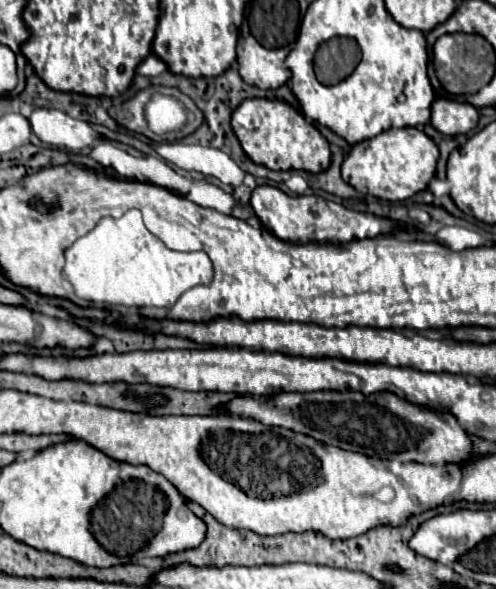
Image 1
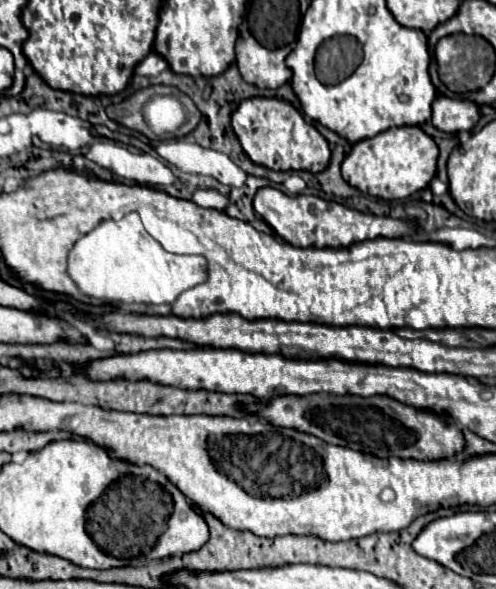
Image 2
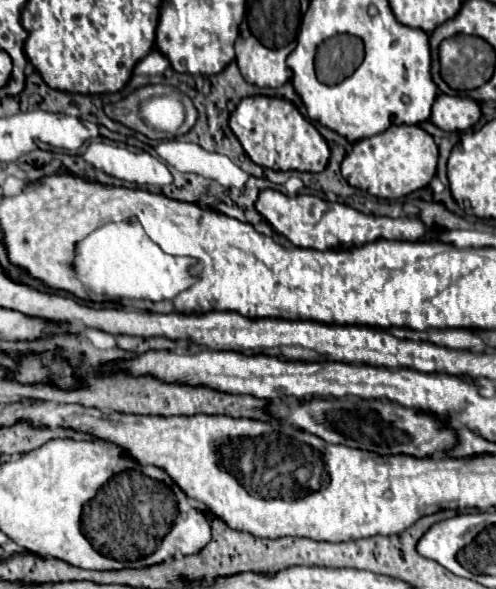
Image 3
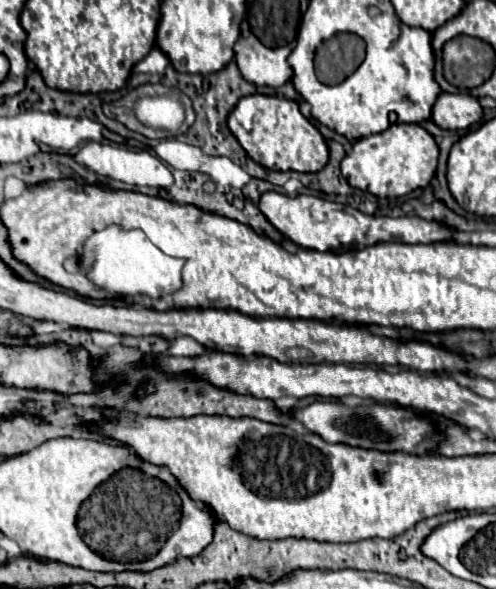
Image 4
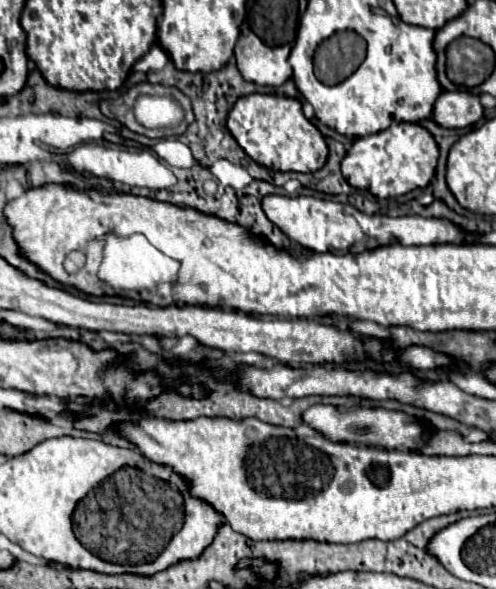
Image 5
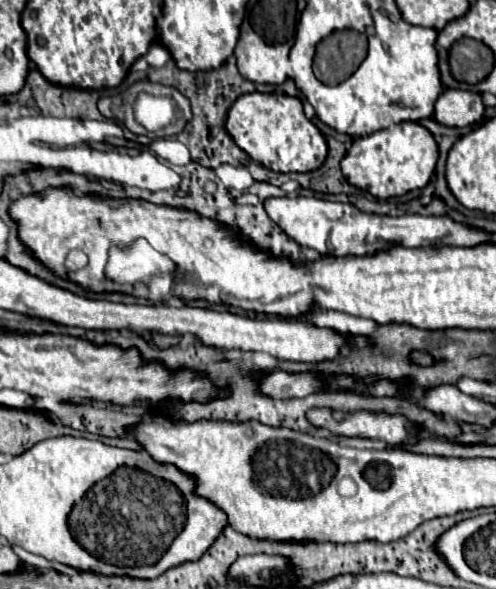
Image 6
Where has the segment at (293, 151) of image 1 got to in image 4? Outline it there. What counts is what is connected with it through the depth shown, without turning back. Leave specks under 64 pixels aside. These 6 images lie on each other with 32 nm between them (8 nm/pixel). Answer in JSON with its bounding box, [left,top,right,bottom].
[228,94,328,172]

